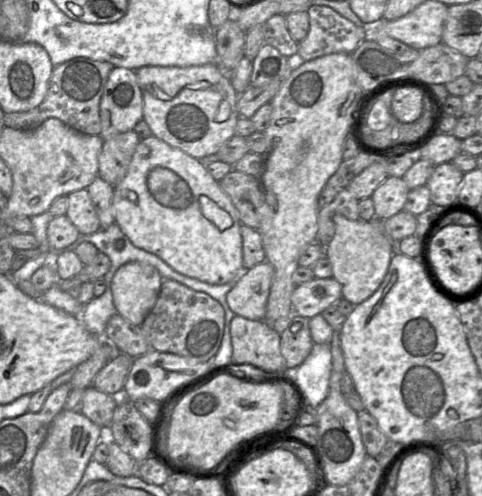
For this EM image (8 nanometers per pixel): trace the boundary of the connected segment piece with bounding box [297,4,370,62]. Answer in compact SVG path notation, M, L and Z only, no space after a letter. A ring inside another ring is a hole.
M312 4L307 13L310 27L307 36L298 42L298 62L313 60L334 53L351 54L362 41L370 36L369 27L357 26L328 6Z

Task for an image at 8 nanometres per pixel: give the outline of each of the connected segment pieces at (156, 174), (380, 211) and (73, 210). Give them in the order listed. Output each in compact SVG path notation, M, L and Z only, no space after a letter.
M154 135L137 145L125 177L114 187L112 206L115 222L134 246L155 254L185 276L223 285L243 271L242 223L230 197L197 158Z
M388 176L371 196L375 218L386 220L402 211L410 190L402 177Z
M87 189L68 195L67 217L81 234L93 234L100 230L100 220Z

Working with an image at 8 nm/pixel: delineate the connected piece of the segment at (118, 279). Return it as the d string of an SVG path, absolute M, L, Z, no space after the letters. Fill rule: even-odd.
M133 261L122 265L111 283L117 313L141 326L157 301L163 280L150 264Z

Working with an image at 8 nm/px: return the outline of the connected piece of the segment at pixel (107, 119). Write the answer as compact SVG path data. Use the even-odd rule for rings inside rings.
M114 66L108 75L100 99L100 136L105 141L116 134L134 130L135 125L142 119L143 95L137 81L136 71Z

